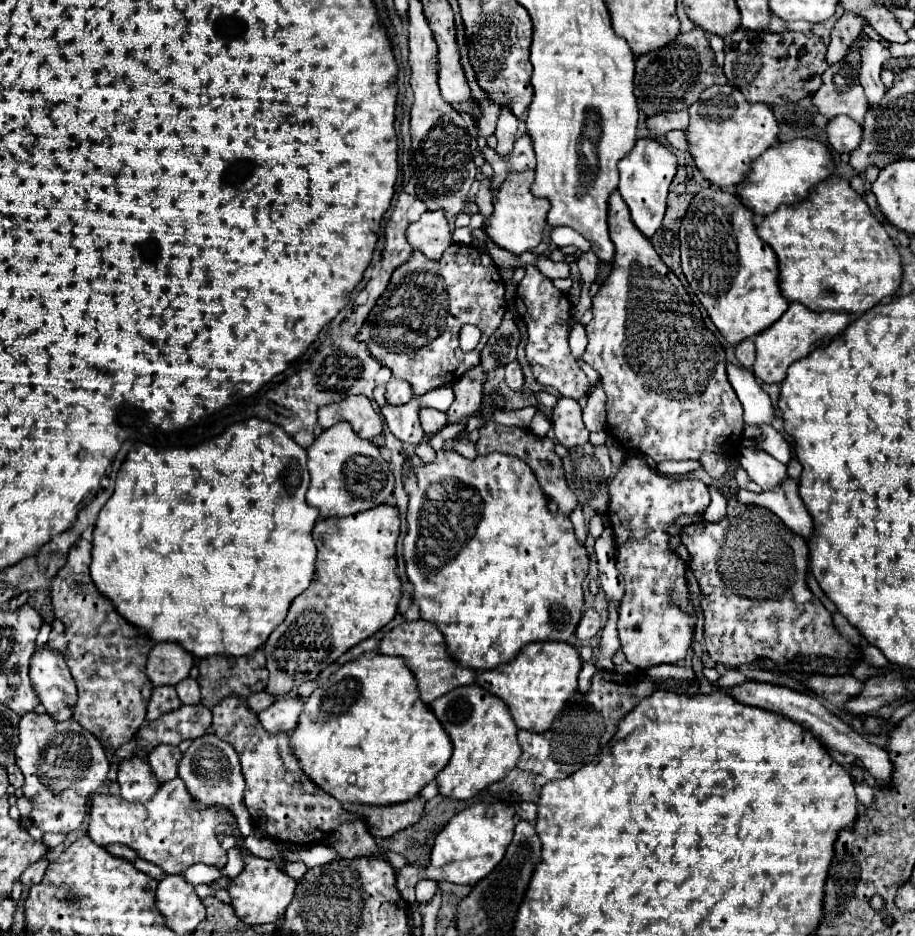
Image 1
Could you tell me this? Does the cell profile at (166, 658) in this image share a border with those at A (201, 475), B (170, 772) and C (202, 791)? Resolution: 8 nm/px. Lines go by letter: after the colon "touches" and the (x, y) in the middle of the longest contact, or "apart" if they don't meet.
A: touches (181, 645)
B: apart
C: apart

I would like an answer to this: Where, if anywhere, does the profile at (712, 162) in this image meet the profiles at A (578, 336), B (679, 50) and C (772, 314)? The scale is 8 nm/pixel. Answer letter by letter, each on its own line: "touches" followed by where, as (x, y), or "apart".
A: apart
B: touches (700, 95)
C: touches (716, 185)

